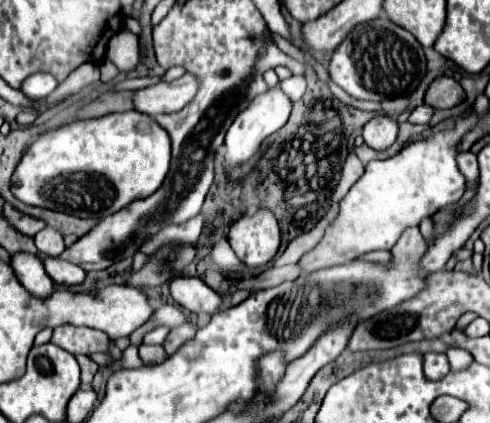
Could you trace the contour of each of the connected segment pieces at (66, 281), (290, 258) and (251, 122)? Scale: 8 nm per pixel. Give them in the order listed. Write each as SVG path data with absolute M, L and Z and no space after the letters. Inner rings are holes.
M45 256L43 266L45 266L47 274L51 276L51 280L59 286L73 286L73 284L81 284L85 280L85 270L63 258Z
M335 204L329 212L327 212L327 216L313 228L313 230L309 230L307 234L303 232L301 236L297 236L297 238L293 238L289 244L287 244L287 248L285 248L285 252L279 256L279 258L275 258L275 262L273 262L273 266L285 266L285 264L297 264L299 262L299 258L305 254L305 252L309 252L311 248L315 248L315 244L319 242L319 236L323 236L323 230L327 228L327 224L335 218L335 214L337 214L337 210L339 210L339 204Z
M277 86L269 88L267 92L255 96L251 100L251 104L247 106L247 110L239 112L237 118L233 120L233 124L229 126L227 130L227 136L225 136L225 160L231 164L231 166L239 166L243 164L245 160L249 160L261 146L261 142L271 136L273 132L277 132L289 118L291 114L291 106L293 102L289 100L289 96Z

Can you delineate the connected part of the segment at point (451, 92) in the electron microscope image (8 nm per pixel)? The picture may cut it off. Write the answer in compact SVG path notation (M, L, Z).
M449 76L435 78L427 92L425 92L425 104L439 110L439 108L453 108L465 98L465 92L459 82L455 82Z

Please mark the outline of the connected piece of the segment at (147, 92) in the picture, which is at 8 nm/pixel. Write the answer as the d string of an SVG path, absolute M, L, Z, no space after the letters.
M185 74L173 82L163 82L163 86L151 86L135 92L135 109L144 114L156 116L157 112L171 114L183 110L197 94L199 80L195 74Z

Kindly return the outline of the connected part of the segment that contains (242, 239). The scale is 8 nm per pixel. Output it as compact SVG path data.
M259 208L253 216L237 218L227 238L245 266L265 266L279 250L279 224L271 210Z

